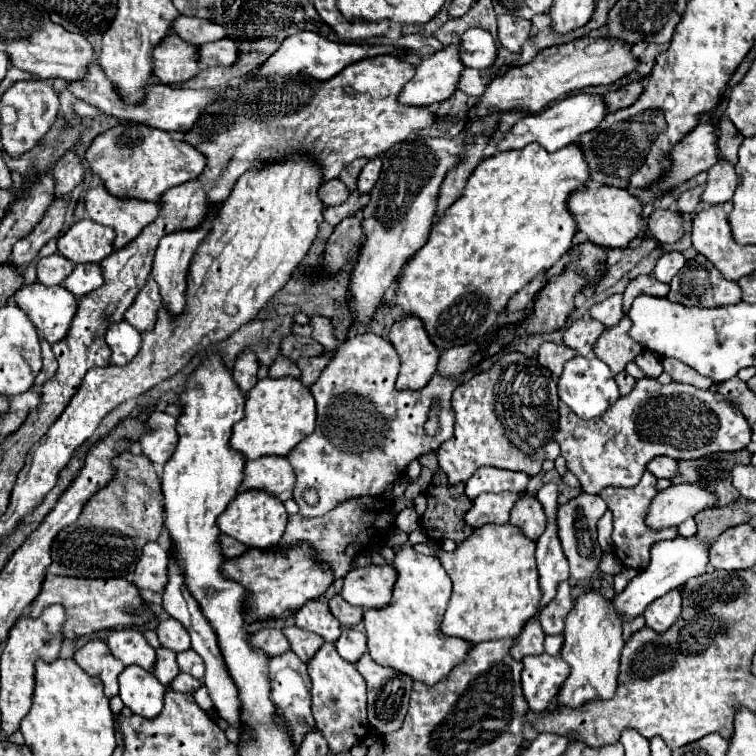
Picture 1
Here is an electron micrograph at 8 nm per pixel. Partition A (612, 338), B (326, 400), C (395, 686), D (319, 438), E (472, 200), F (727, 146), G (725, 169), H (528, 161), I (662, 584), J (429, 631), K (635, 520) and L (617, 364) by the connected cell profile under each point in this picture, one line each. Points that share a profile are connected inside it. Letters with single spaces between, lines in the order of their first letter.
A L
B D
C
E H
F
G
I
J
K

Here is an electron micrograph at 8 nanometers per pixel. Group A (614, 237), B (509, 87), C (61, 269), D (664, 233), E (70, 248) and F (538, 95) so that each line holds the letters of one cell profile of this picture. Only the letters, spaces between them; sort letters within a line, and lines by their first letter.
A
B F
C
D
E

